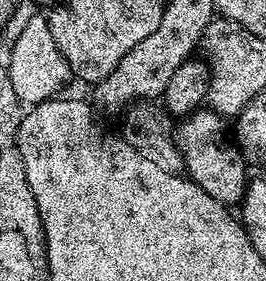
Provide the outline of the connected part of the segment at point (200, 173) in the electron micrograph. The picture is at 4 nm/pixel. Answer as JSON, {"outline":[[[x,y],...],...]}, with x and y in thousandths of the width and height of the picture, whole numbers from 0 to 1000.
{"outline":[[[789,388],[726,395],[662,448],[658,498],[688,552],[699,633],[771,673],[771,687],[786,687],[801,715],[857,730],[910,726],[936,648],[936,584],[876,505],[850,420]]]}

